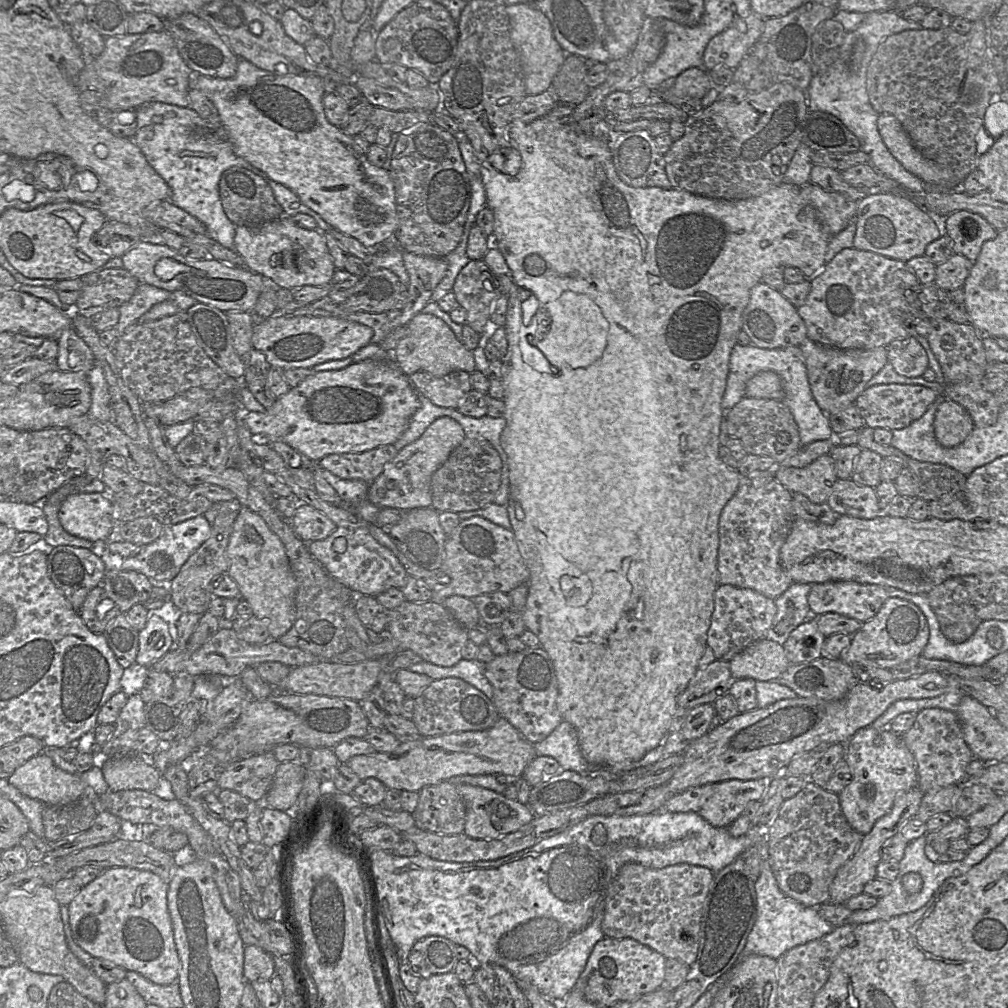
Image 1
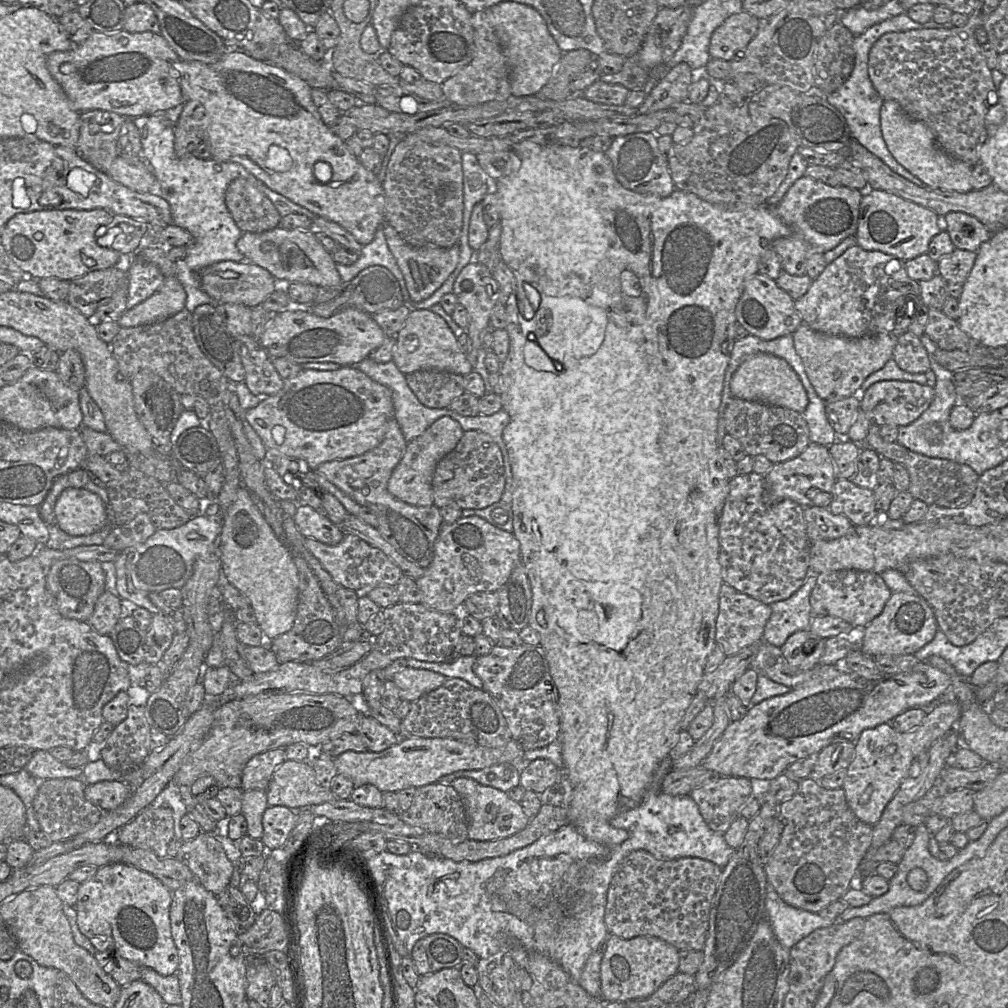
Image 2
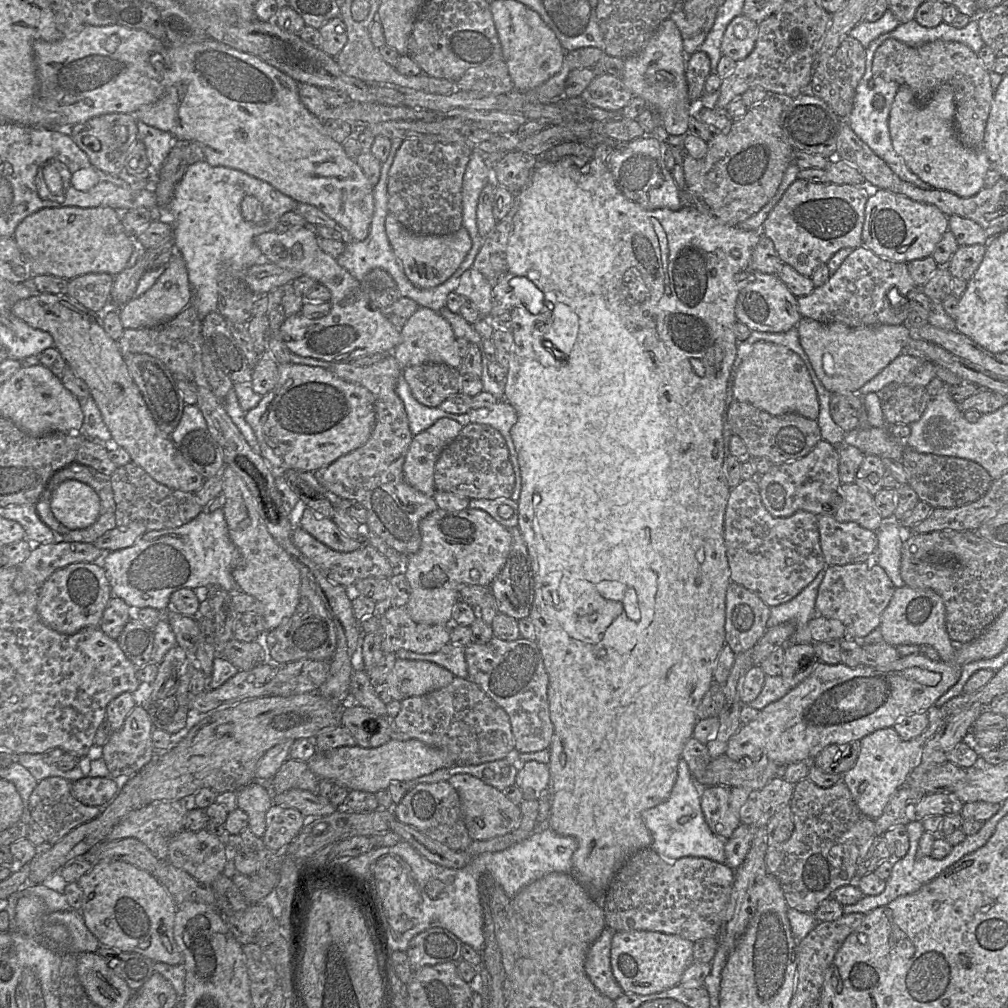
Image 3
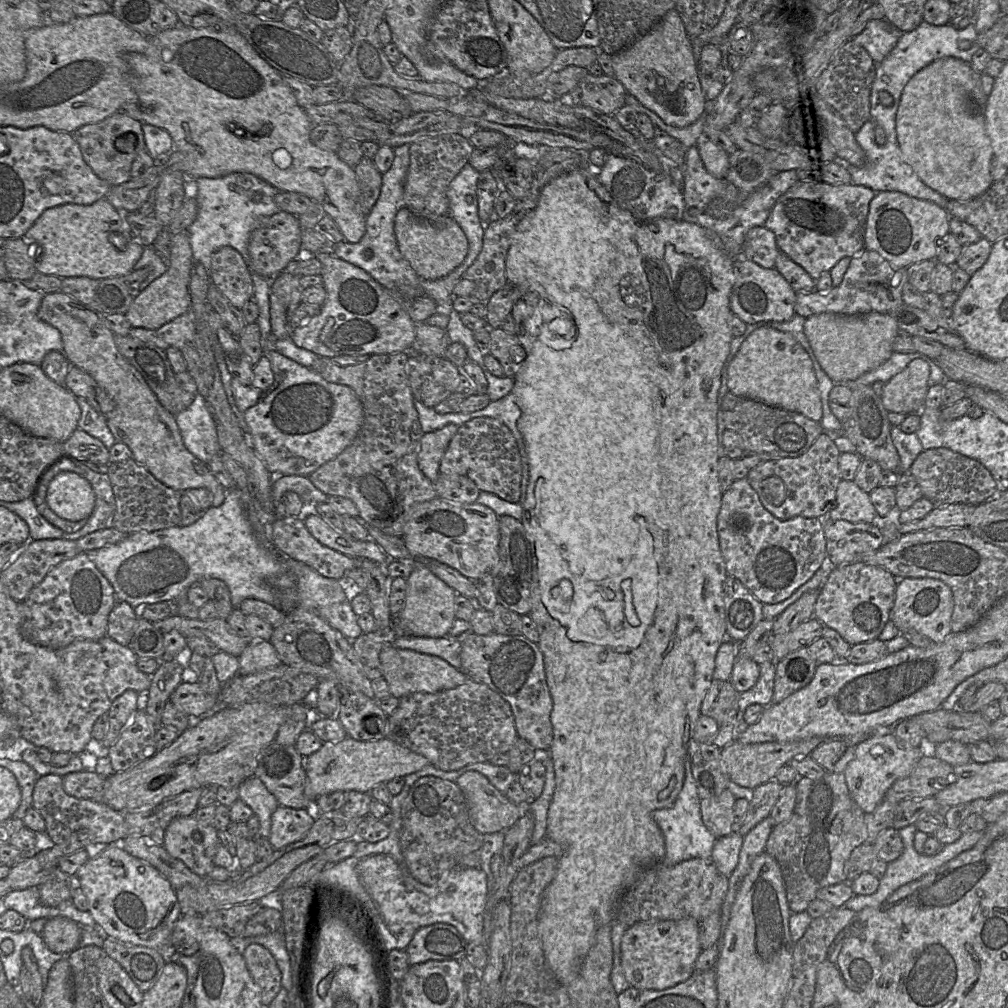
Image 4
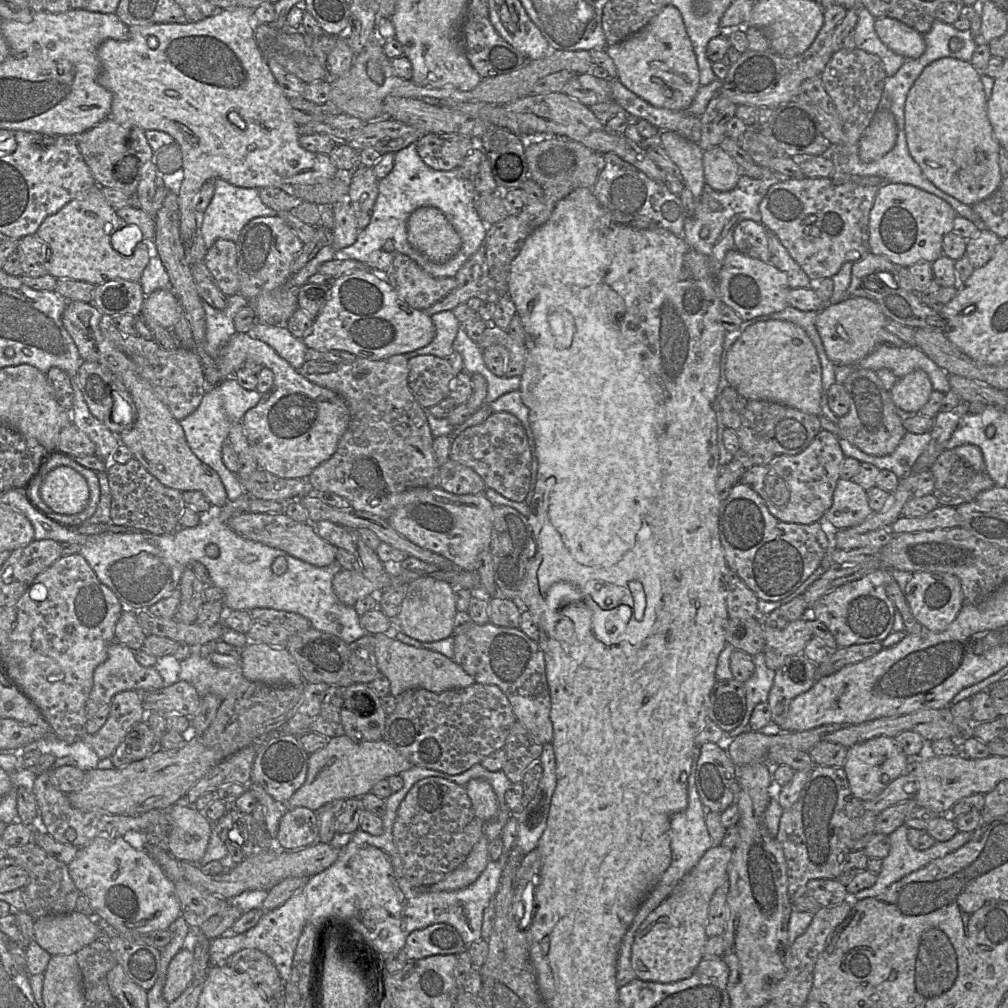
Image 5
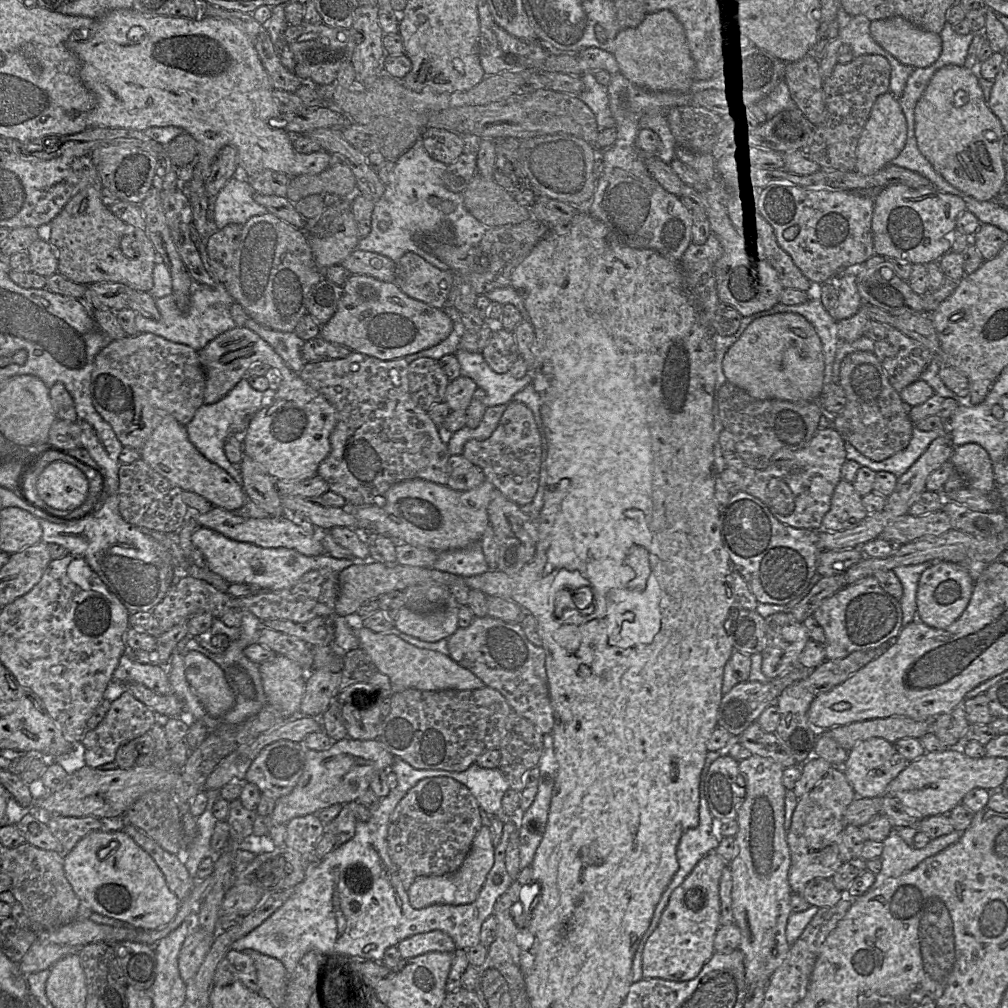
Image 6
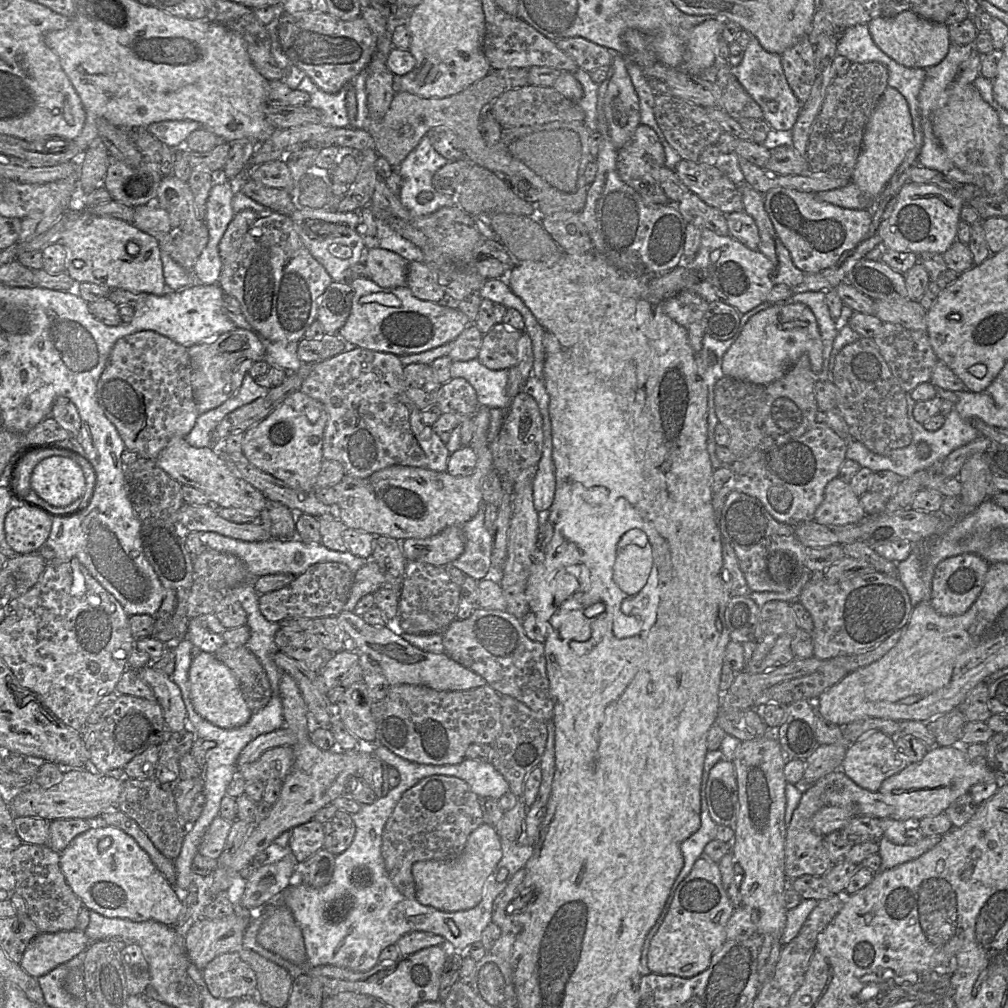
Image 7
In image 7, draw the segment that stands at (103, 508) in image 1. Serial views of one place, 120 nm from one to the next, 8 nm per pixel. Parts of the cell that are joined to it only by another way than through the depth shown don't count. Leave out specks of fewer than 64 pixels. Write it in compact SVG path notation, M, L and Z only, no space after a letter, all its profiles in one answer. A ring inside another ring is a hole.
M50 456L35 466L30 484L32 490L50 505L65 507L83 496L86 480L82 468L75 461Z

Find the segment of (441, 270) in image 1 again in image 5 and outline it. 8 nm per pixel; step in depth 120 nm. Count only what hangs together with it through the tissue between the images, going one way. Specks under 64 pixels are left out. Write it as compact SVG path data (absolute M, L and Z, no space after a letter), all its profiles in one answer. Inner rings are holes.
M431 206L409 215L407 239L413 249L438 264L448 261L461 247L461 239L445 215Z

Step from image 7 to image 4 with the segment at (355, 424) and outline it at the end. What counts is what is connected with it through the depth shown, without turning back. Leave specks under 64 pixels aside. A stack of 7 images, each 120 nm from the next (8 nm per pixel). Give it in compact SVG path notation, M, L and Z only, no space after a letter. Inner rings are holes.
M407 352L377 354L355 365L341 366L330 358L321 357L310 369L328 382L351 388L363 406L363 422L353 442L334 459L326 462L308 477L313 485L328 496L340 496L350 499L359 511L359 517L367 524L383 533L401 537L407 514L417 503L437 497L434 483L419 469L418 451L420 440L424 435L418 413L414 406L414 397L406 374Z

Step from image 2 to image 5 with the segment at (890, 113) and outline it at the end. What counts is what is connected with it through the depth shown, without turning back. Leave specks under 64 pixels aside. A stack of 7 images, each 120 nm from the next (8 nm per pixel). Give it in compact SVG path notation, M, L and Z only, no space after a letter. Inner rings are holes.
M950 57L935 60L923 69L909 90L904 111L909 152L924 175L944 193L972 206L989 197L1003 180L999 167L1002 147L994 137L988 118L981 74L970 61Z

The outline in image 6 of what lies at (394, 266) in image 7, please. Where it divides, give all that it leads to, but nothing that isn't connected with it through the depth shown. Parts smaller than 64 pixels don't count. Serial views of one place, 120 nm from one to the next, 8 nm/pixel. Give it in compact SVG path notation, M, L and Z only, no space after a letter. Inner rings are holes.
M356 249L340 265L352 275L369 275L384 282L395 281L396 262L375 252Z

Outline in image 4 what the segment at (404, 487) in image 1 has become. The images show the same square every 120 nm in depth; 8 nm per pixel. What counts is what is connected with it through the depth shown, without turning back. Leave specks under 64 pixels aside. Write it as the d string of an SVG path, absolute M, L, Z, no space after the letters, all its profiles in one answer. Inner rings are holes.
M447 424L441 429L425 433L420 440L418 466L433 483L439 476L440 461L457 430L457 425Z

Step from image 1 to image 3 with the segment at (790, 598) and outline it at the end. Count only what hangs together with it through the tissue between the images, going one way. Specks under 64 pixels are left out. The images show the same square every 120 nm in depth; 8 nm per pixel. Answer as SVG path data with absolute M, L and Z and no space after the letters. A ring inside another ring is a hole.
M825 566L815 579L805 587L796 597L790 601L770 608L770 617L767 621L767 628L792 622L795 625L795 633L785 645L812 642L808 623L816 615L815 601L819 585L825 575Z

